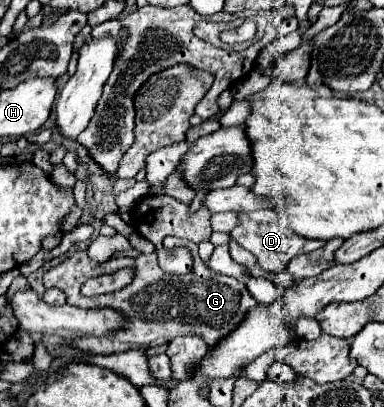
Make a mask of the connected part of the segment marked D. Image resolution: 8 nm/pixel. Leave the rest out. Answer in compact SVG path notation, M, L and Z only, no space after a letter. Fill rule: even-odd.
M258 210L258 212L242 212L240 216L240 224L230 232L230 238L236 240L242 248L246 248L248 252L252 252L256 256L256 264L266 270L266 272L282 272L288 268L288 262L304 252L312 252L320 246L324 246L324 242L320 240L308 240L302 238L298 234L294 234L280 218L274 210Z

